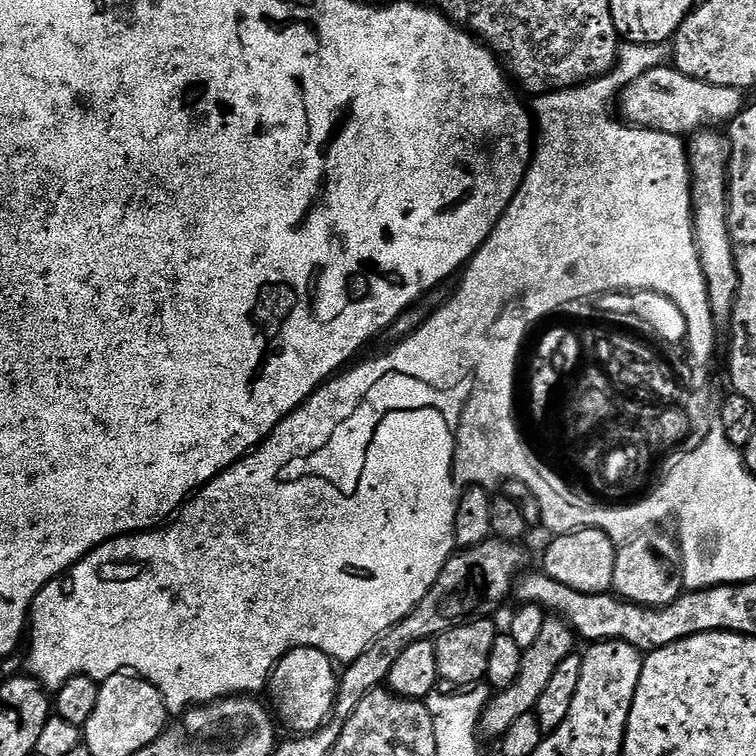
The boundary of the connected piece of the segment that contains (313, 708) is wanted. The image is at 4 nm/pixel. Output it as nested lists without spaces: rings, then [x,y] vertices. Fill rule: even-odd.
[[[313,648],[290,650],[273,666],[266,685],[266,696],[272,699],[271,711],[278,717],[281,725],[284,723],[292,731],[289,733],[316,732],[328,723],[332,715],[332,706],[336,701],[338,683],[337,669],[332,668],[335,668],[334,661],[322,654],[322,650]]]

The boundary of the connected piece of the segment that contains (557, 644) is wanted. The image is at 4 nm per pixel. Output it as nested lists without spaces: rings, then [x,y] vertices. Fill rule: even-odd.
[[[559,618],[545,619],[534,646],[524,649],[522,670],[518,670],[518,678],[509,688],[499,689],[489,699],[488,705],[484,707],[484,713],[480,719],[480,735],[485,741],[500,741],[517,718],[522,718],[522,714],[527,712],[535,713],[538,698],[546,691],[546,686],[550,683],[554,670],[558,670],[560,663],[577,651],[576,644],[578,645],[576,633],[563,620]]]

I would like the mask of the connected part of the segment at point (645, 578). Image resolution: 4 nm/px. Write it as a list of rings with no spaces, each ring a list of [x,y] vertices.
[[[636,534],[617,551],[612,592],[644,608],[664,608],[685,591],[680,545],[671,535]]]

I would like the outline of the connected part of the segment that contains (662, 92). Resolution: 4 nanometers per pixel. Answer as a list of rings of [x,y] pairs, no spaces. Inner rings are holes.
[[[661,66],[624,87],[618,97],[618,112],[620,108],[619,115],[637,128],[688,138],[709,126],[724,126],[735,120],[746,107],[744,96],[741,89],[707,84],[682,74],[674,66]]]

